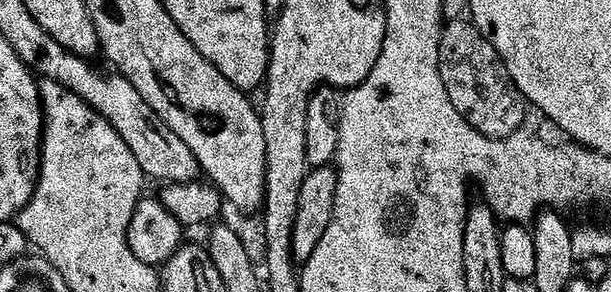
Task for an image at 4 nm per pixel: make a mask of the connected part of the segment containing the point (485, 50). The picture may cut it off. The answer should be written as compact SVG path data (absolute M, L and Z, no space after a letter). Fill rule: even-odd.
M485 37L479 39L479 59L455 59L455 63L449 63L449 69L447 65L439 67L443 67L441 78L443 83L447 83L445 90L455 111L463 115L472 129L493 141L506 141L515 135L515 131L519 131L519 127L523 127L525 117L531 112L530 106L511 79L501 56L495 51L495 47L491 47L491 43L487 43ZM471 65L473 69L469 69Z

